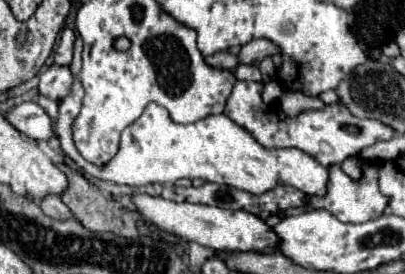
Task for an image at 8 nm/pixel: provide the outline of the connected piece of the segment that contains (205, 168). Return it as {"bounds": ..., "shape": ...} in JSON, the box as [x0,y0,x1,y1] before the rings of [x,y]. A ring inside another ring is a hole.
{"bounds":[54,79,328,195],"shape":[[[76,79],[70,93],[60,101],[60,113],[54,121],[54,133],[60,141],[62,151],[88,175],[114,181],[130,187],[150,185],[150,183],[174,183],[178,179],[200,177],[212,183],[224,183],[248,193],[260,195],[280,185],[292,185],[308,195],[324,195],[328,169],[322,167],[314,157],[298,149],[266,149],[254,141],[254,137],[244,131],[240,125],[232,123],[226,115],[210,115],[190,125],[174,123],[168,111],[156,103],[150,103],[144,113],[124,129],[124,139],[120,141],[118,153],[104,165],[96,167],[88,163],[76,149],[72,141],[72,123],[76,111],[82,107],[84,87]]]}

